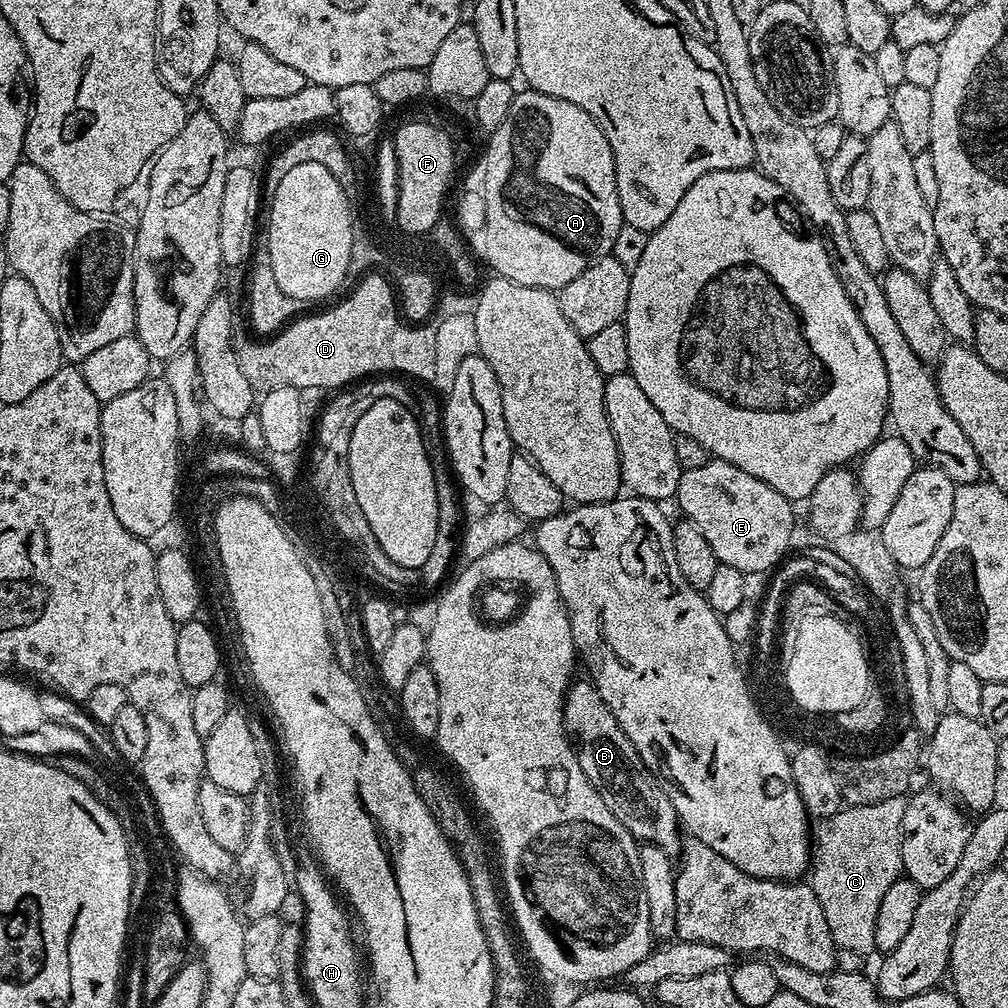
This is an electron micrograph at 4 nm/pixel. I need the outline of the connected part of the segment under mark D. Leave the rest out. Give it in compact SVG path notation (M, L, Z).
M365 275L355 285L357 288L329 312L320 312L317 316L304 314L267 338L252 338L256 340L244 340L241 344L239 341L235 345L238 366L242 366L242 374L246 374L246 382L250 382L253 392L263 394L282 386L298 389L322 386L340 390L373 374L400 374L396 372L405 372L416 380L431 382L434 378L434 331L431 327L413 326L402 319L393 285L380 276Z

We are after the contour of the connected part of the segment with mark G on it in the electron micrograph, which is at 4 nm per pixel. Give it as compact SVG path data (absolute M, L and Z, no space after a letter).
M302 162L302 166L294 166L290 170L286 170L286 174L282 174L282 182L278 182L278 190L274 190L274 194L270 197L269 204L272 205L269 208L267 205L266 208L266 216L268 212L268 252L266 252L266 258L270 262L270 270L274 274L274 279L278 281L278 287L282 289L282 294L290 294L290 298L298 298L301 302L324 300L340 283L345 283L354 221L354 211L352 212L348 202L350 203L349 193L338 182L338 178L334 178L334 174L330 174L330 170L326 170L326 166L318 166L318 162Z

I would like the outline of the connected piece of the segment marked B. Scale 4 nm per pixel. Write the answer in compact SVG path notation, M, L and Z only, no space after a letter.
M573 679L564 693L564 732L572 741L582 774L602 794L602 802L610 806L614 818L638 842L653 844L668 857L675 857L682 847L682 825L664 787L642 762L638 750L626 738L622 726L610 714L610 706L602 702L591 679Z

